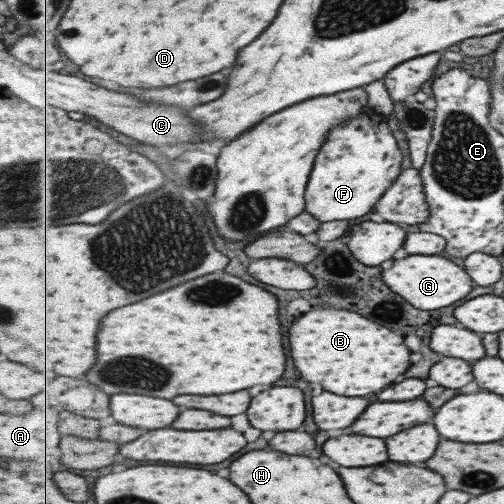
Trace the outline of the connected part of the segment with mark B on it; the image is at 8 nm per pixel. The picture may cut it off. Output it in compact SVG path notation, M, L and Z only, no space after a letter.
M351 310L307 312L291 328L291 352L303 378L311 382L319 382L325 390L339 392L341 396L365 396L371 392L379 392L405 374L405 364L407 364L407 370L411 368L411 350L405 344L403 336Z

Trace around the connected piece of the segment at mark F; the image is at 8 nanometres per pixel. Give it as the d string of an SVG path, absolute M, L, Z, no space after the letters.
M367 107L330 131L306 188L307 212L323 223L361 218L386 196L404 171L405 160L403 150L387 124L388 120L386 114Z

